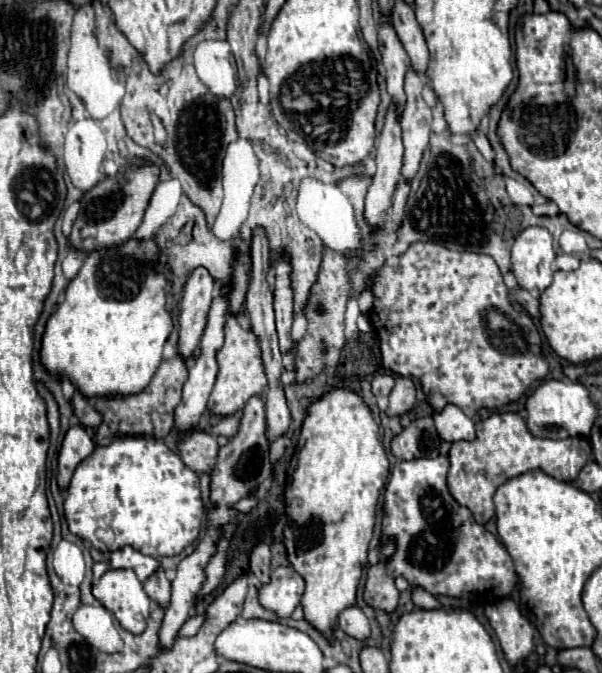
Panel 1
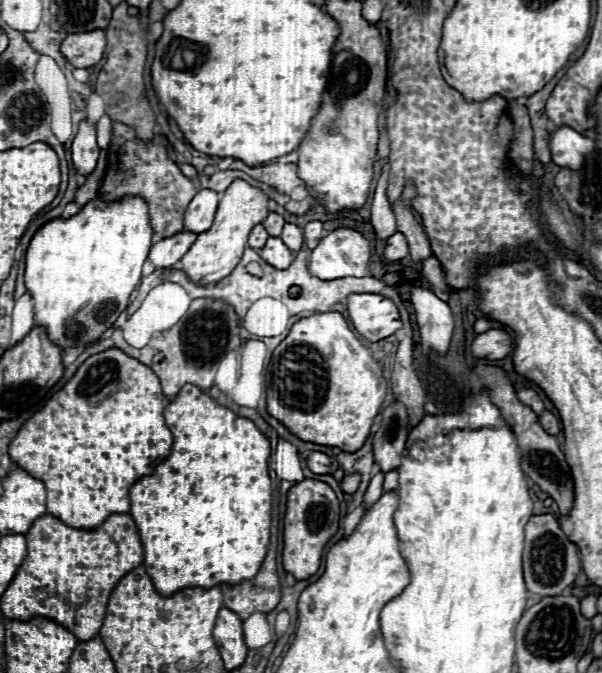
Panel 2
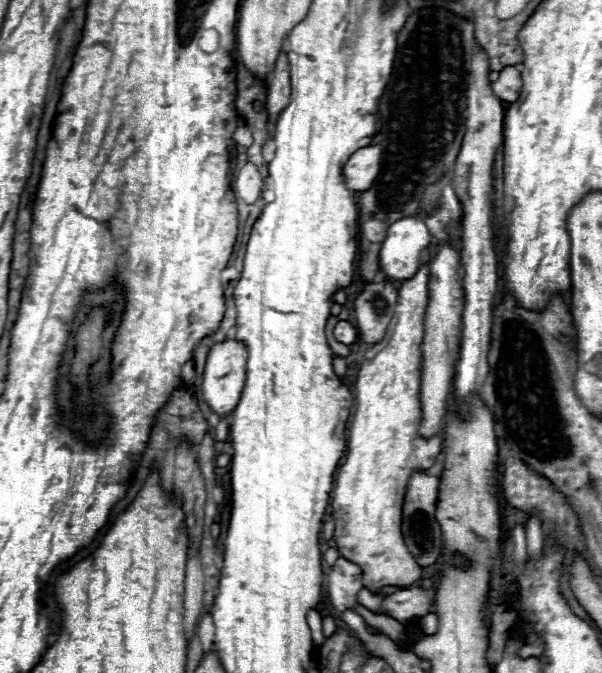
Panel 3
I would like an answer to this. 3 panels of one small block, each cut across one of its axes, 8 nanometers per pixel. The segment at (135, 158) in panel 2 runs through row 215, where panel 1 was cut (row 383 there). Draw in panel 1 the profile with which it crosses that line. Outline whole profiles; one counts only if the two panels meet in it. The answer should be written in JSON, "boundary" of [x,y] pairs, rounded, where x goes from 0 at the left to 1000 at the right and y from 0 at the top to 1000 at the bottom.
{"boundary":[[[289,529],[289,532],[269,535],[252,568],[233,585],[153,594],[159,609],[173,615],[173,627],[166,630],[156,657],[179,660],[186,651],[196,651],[196,648],[239,648],[239,645],[256,651],[272,651],[289,633],[289,609],[302,594],[302,574],[309,565],[312,565],[309,535],[302,529]]]}

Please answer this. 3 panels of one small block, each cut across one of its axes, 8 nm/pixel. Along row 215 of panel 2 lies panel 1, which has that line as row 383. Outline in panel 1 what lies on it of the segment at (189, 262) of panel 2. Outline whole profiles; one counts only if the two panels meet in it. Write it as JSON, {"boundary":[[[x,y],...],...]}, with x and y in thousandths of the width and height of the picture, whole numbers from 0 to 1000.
{"boundary":[[[379,473],[379,484],[372,484],[372,490],[375,490],[375,508],[365,517],[365,526],[359,529],[365,550],[362,550],[359,574],[355,574],[349,594],[346,594],[346,606],[352,615],[385,618],[419,588],[439,585],[439,579],[445,574],[445,562],[442,562],[439,541],[435,541],[435,520],[432,520],[429,499],[419,490],[402,487],[392,473]]]}

